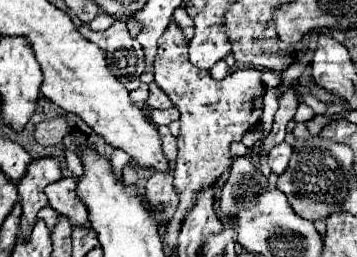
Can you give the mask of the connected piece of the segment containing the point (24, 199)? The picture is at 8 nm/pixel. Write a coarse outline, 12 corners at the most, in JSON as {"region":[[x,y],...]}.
{"region":[[55,158],[33,160],[17,184],[27,240],[37,212],[47,206],[43,188],[61,178]]}

